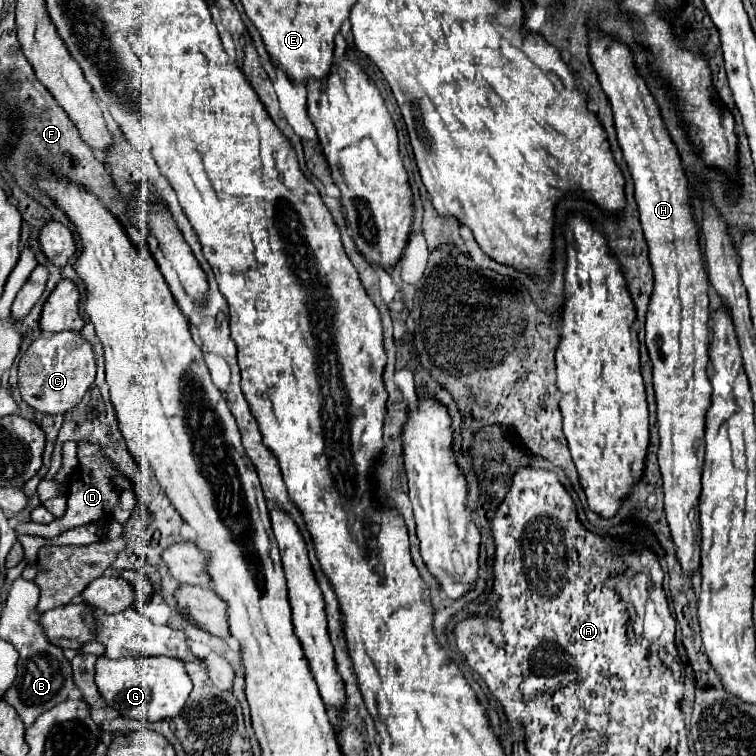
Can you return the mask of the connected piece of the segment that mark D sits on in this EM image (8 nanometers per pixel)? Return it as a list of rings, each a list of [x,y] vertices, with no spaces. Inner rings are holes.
[[[80,444],[78,446],[78,460],[80,460],[80,466],[76,468],[76,472],[70,478],[66,514],[47,525],[37,524],[32,521],[21,522],[15,528],[16,533],[50,538],[59,535],[59,531],[76,528],[76,524],[98,522],[98,520],[106,518],[108,514],[112,514],[112,508],[118,504],[118,492],[114,492],[112,476],[120,474],[120,472],[116,472],[116,468],[104,458],[104,454],[100,452],[100,448],[96,448],[96,444]]]

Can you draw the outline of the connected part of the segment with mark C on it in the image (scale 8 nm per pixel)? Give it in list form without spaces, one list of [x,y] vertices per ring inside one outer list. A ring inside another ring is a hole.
[[[80,332],[44,334],[34,340],[18,364],[18,386],[22,400],[44,414],[64,414],[88,392],[96,378],[92,344]]]

